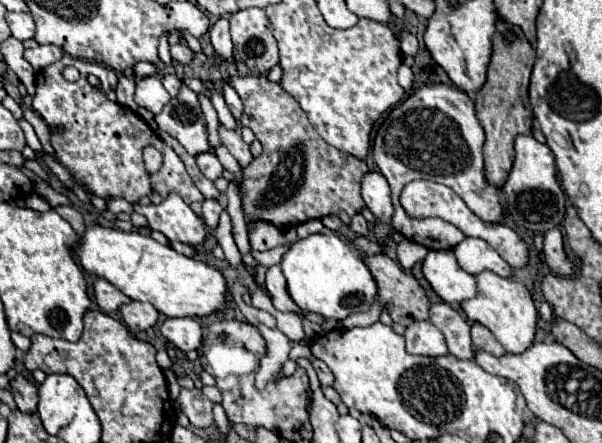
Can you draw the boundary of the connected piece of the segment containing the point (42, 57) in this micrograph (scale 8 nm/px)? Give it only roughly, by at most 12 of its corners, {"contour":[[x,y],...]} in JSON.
{"contour":[[57,45],[25,49],[25,59],[35,71],[59,61]]}

